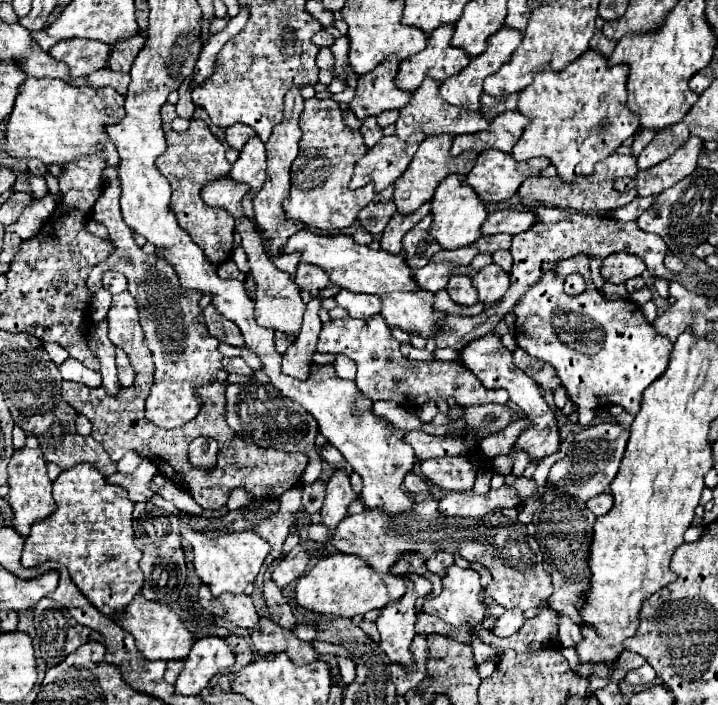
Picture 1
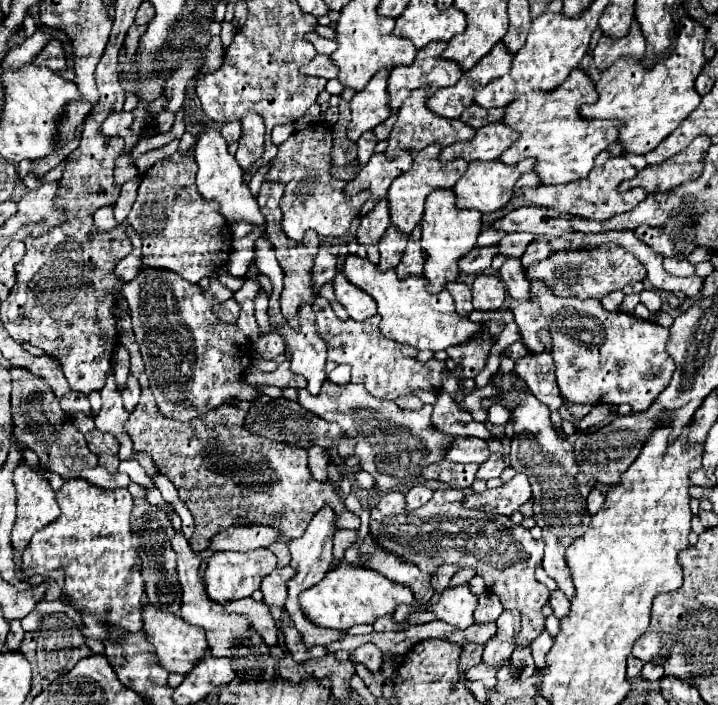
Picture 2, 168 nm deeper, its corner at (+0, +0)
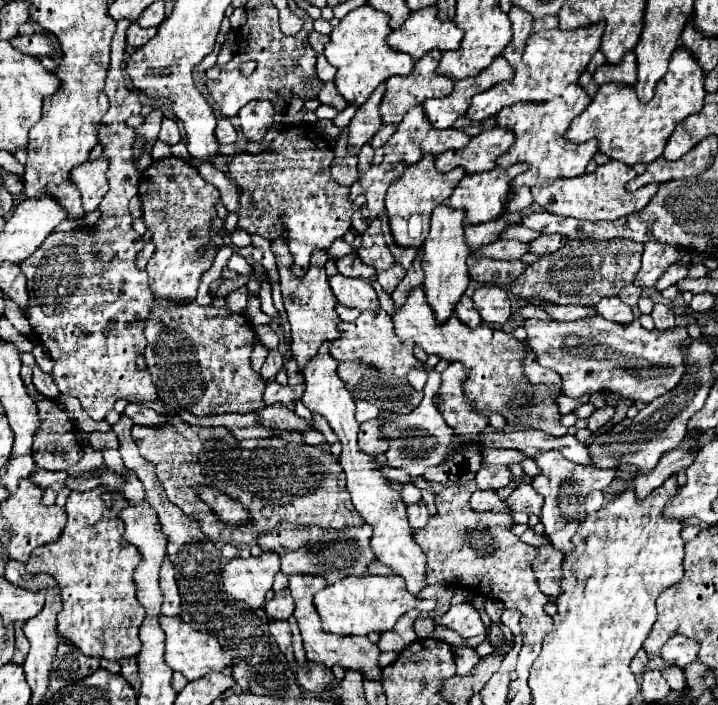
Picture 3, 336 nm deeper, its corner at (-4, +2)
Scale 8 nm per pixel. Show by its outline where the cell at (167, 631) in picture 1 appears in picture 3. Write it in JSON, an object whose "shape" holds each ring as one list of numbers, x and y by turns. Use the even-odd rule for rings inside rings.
{"shape":[[160,618,162,630,166,632,166,662,174,672,184,674,188,680,198,680,210,672,228,672,228,668,234,664,232,656,228,656,220,642,206,634,206,632,196,632,190,628,190,624,182,622,180,618]]}

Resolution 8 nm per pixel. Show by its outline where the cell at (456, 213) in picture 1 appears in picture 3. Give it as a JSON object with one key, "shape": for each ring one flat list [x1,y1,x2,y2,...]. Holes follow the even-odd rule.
{"shape":[[438,206,432,212,432,226,430,234,422,246,424,258,422,258,422,270,426,274,424,280,424,292,426,300,436,316,438,324,444,324,456,310,456,304,460,302,462,294,468,288,470,276,466,270,466,258,470,254,468,244,464,242,464,210,452,210,450,206]]}

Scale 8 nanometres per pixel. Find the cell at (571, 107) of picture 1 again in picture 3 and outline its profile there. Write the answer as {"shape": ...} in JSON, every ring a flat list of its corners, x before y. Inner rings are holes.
{"shape":[[570,84,564,90,564,96,560,100,554,98,554,100,542,102,542,104,520,102,520,104,506,106,504,110,500,110,500,114,496,116,498,126,512,130,516,140,514,140,512,148,496,160,496,164,500,168,508,168,510,164,516,164,516,162,528,164,528,170,524,174,518,174,512,180,512,186,528,186,528,188,544,186,550,180,576,178,576,176,582,176,586,172,586,164,598,152,596,142,590,140,584,144,574,144,574,142,568,142,562,138,562,134,568,130,570,122,578,114,584,112,586,104,590,104,590,96,578,84]]}

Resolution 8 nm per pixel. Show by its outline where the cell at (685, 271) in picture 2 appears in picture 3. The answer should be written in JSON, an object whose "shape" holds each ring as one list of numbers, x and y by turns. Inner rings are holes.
{"shape":[[672,264,672,266,664,272,664,276,656,282,656,290,664,290,664,288,668,288,668,286,674,286,676,282,680,282,680,280,686,278,686,272,688,272,688,268,680,266,680,264]]}

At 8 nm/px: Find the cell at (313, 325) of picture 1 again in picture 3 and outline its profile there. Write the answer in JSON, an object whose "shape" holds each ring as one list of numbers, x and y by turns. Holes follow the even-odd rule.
{"shape":[[268,382,266,390,264,390,264,402,268,406,282,404,288,410,294,410,294,402,302,398,302,392,304,392,304,384,298,384,298,386,280,386,278,382]]}

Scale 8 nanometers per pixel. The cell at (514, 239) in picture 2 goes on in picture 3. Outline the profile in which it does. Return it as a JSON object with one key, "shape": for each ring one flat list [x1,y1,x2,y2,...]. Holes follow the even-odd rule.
{"shape":[[546,234,546,236,540,236,538,240,530,242,530,246,532,246,532,254,546,256,546,254,552,254,552,252,564,248,566,242,568,242,568,238,564,238,562,234]]}

